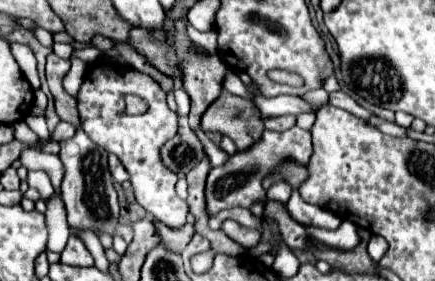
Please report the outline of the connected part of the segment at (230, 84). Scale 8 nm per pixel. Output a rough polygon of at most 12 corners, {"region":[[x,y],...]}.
{"region":[[230,70],[223,87],[232,94],[251,99],[258,90],[254,82],[248,86],[238,74]]}

